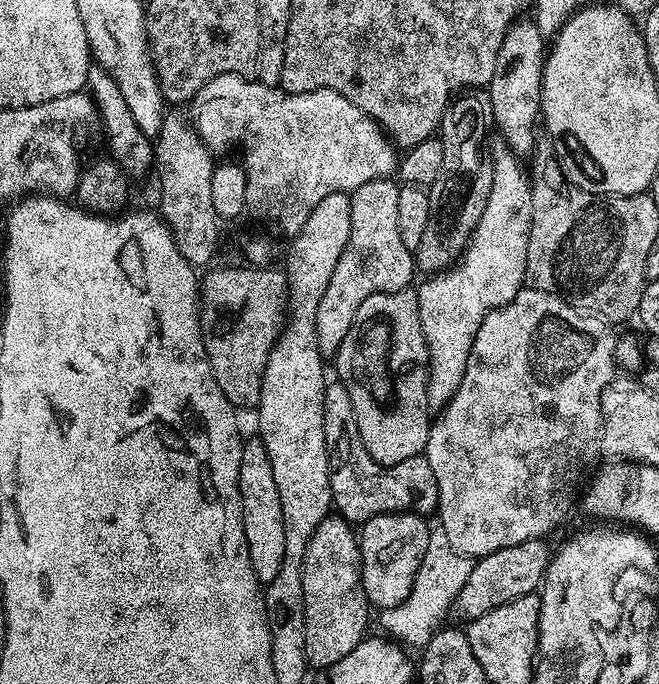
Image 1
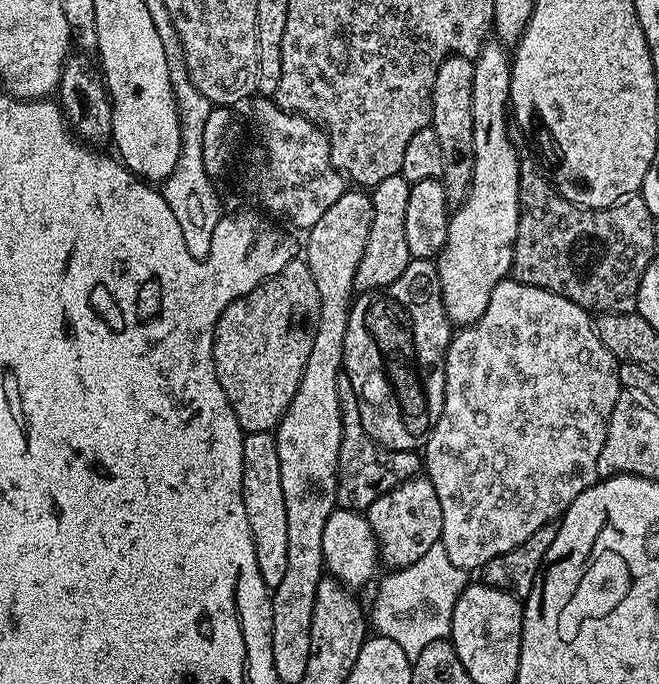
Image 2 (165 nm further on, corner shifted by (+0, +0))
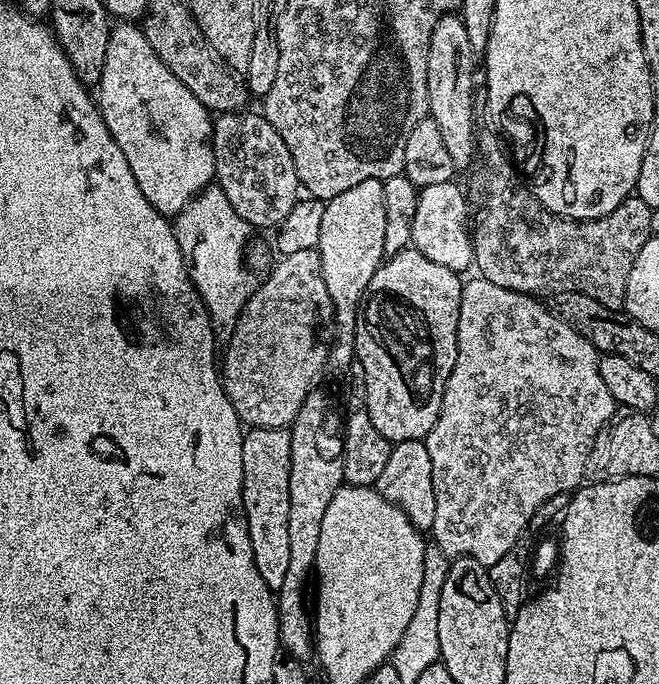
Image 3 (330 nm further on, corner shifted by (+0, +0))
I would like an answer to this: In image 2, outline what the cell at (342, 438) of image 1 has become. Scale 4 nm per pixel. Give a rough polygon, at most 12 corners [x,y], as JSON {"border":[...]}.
{"border":[[343,370],[336,503],[366,510],[417,475],[415,451],[371,440]]}

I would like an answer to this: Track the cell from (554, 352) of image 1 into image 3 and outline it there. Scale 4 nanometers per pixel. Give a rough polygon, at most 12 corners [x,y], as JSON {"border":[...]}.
{"border":[[463,281],[431,539],[491,566],[617,411],[535,295]]}

